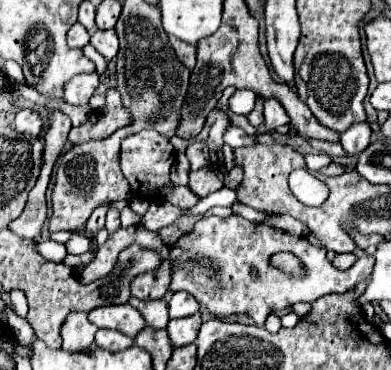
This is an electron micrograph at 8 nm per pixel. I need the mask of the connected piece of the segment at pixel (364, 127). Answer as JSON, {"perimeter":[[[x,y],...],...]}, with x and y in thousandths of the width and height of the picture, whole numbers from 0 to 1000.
{"perimeter":[[[939,327],[928,332],[903,332],[882,359],[867,365],[872,397],[893,419],[918,419],[934,397],[944,397],[944,370],[949,370],[949,343]]]}

